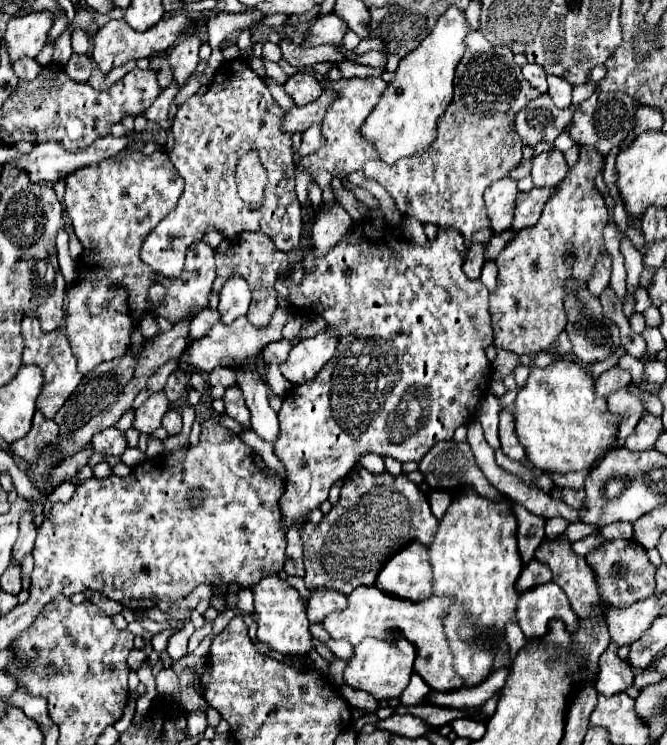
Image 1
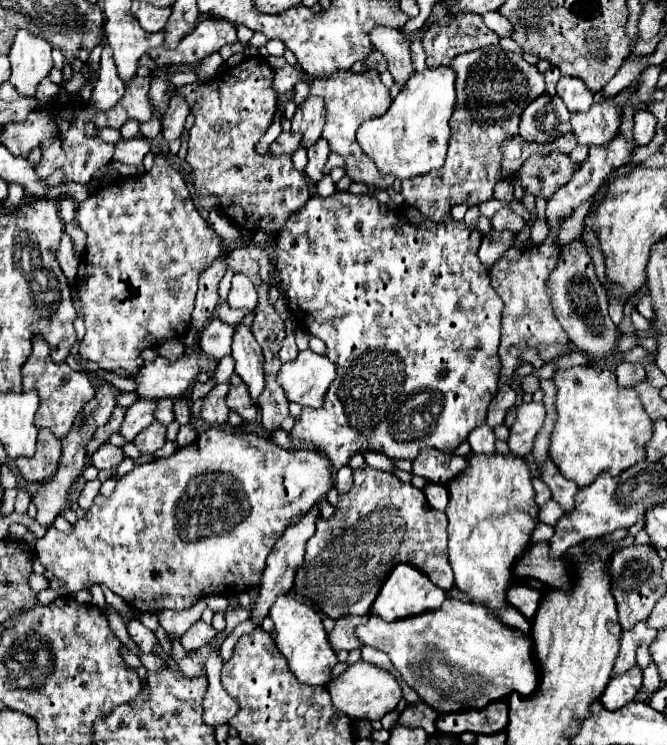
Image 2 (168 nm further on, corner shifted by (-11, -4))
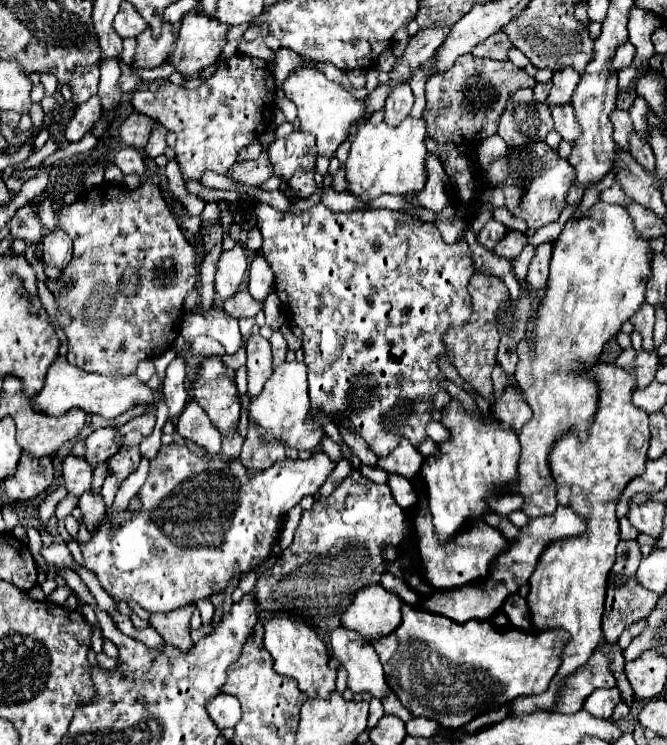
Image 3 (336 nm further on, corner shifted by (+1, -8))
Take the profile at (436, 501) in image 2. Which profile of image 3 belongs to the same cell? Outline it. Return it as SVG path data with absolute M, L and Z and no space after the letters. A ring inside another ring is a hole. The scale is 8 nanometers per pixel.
M390 474L390 478L388 478L388 486L392 488L394 500L396 500L402 508L412 510L412 508L416 508L416 506L418 506L420 494L418 494L416 486L414 486L410 480L404 480L404 476Z

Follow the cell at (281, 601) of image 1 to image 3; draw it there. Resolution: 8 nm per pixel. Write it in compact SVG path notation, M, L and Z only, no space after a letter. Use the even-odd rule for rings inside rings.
M272 616L264 622L264 648L274 658L274 670L282 676L294 678L298 688L306 692L310 698L328 698L328 694L336 688L336 670L328 668L328 650L326 644L320 640L314 628L306 626L304 622L286 618L286 616Z

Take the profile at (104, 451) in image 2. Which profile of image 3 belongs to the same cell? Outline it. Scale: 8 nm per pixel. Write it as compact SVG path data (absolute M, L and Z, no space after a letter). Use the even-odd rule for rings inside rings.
M66 456L62 460L62 478L72 496L82 496L92 486L92 466L82 456Z

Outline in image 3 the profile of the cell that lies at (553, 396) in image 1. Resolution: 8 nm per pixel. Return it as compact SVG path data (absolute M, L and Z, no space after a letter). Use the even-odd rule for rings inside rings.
M596 364L588 372L590 378L596 376L600 388L598 410L588 428L586 440L576 436L572 430L560 436L548 454L550 472L558 486L558 504L568 504L580 516L588 518L588 528L580 536L568 540L552 542L540 556L536 574L530 576L530 594L528 608L532 616L534 630L562 628L570 634L562 650L562 664L558 674L552 678L550 688L538 696L516 698L508 702L512 716L532 714L540 710L552 710L562 682L584 664L588 664L592 652L600 646L602 634L602 610L606 596L606 578L616 560L616 546L620 542L620 530L616 520L616 502L626 488L626 484L644 472L646 450L650 442L648 414L632 404L632 394L636 390L634 374L614 366L614 364Z

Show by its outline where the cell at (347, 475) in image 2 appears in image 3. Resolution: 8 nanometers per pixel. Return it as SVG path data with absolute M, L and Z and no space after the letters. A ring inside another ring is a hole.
M342 458L338 464L336 464L336 468L330 472L330 476L326 478L326 482L324 482L324 486L320 488L320 496L330 496L332 494L332 490L348 476L348 472L352 470L352 464L350 462L346 462L346 458Z

